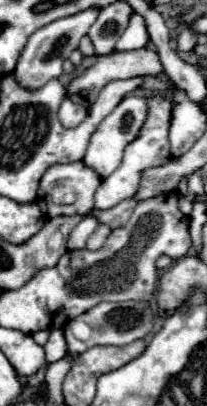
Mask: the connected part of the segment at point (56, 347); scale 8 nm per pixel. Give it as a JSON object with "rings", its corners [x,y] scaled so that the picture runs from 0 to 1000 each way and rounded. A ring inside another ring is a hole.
{"rings":[[[266,810],[266,815],[237,825],[237,840],[227,840],[227,850],[217,850],[227,894],[285,889],[295,879],[314,879],[314,869],[324,869],[324,850],[314,850],[304,815],[295,815],[295,810]]]}

